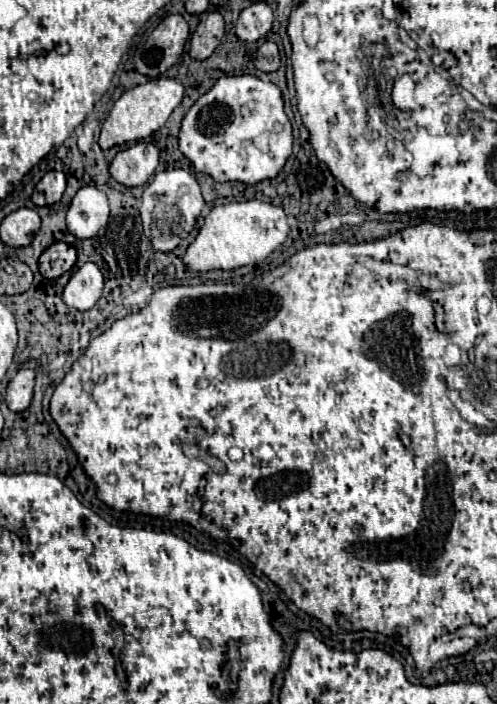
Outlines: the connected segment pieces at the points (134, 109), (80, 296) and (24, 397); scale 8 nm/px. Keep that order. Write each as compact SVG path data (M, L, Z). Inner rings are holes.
M155 78L155 80L149 80L147 84L141 84L141 86L135 86L133 90L123 92L121 98L115 102L113 110L109 112L107 120L103 122L99 146L103 150L109 150L113 146L119 146L125 142L137 142L151 136L167 122L169 114L179 106L181 98L183 98L183 86L173 78Z
M87 262L77 272L73 272L71 280L67 282L67 306L77 310L89 310L101 298L103 290L103 274L97 264Z
M27 362L19 368L17 376L9 382L7 388L7 404L13 412L23 412L29 408L29 402L33 398L33 382L35 382L35 362Z

